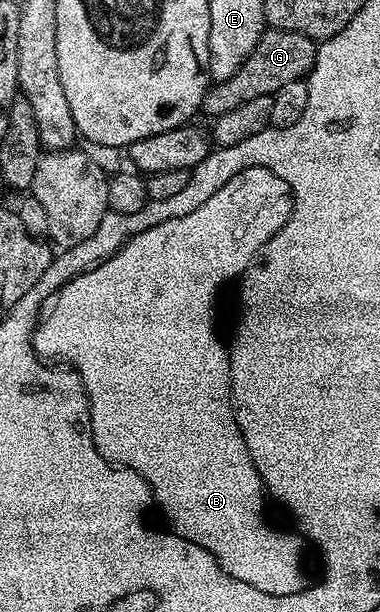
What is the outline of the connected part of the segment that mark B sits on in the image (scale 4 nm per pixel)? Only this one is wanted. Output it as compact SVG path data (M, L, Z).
M250 166L225 188L217 188L213 196L209 196L201 208L189 212L186 216L177 216L133 236L117 253L106 258L104 262L96 262L91 269L84 274L78 274L73 280L69 280L55 294L49 295L39 309L39 323L35 325L35 334L31 342L35 345L35 352L40 359L60 358L68 362L68 367L73 368L74 373L83 379L83 387L87 390L87 399L91 405L91 431L97 452L106 462L114 462L116 466L124 466L133 472L137 472L151 485L151 497L163 509L163 514L172 522L174 533L187 538L193 544L205 548L217 560L217 564L226 574L257 588L257 592L269 592L269 596L293 596L297 592L307 589L312 585L313 577L307 571L307 546L304 535L298 532L286 534L283 530L274 530L267 526L267 518L263 515L263 494L265 487L263 477L257 472L253 460L249 456L249 448L241 436L241 428L235 419L235 407L231 400L230 386L230 362L231 356L225 355L219 349L218 342L213 339L210 329L211 298L212 291L223 282L224 278L230 278L236 270L240 270L247 259L254 254L255 247L267 238L283 222L288 210L287 188L279 178L269 174L266 170L260 170L257 166Z

